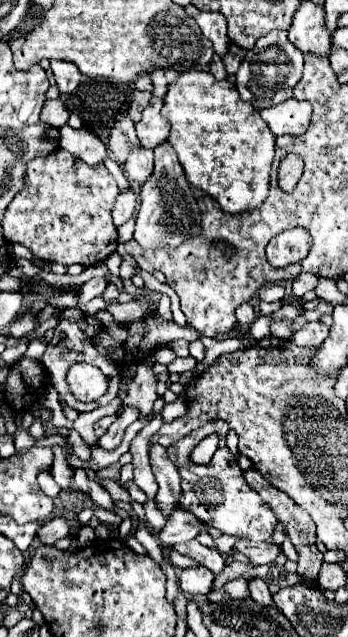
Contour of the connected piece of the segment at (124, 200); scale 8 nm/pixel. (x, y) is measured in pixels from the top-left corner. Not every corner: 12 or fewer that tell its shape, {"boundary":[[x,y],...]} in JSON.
{"boundary":[[133,188],[121,190],[113,208],[113,224],[121,226],[137,206]]}

